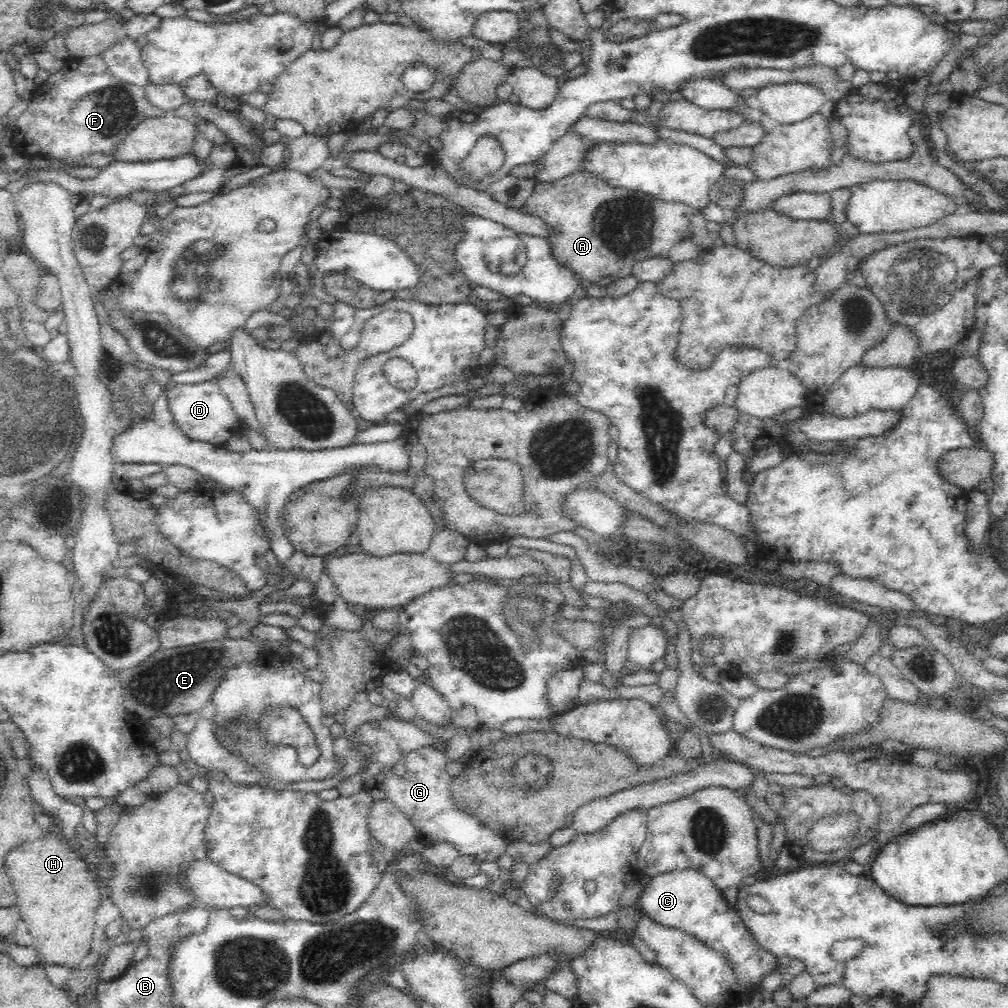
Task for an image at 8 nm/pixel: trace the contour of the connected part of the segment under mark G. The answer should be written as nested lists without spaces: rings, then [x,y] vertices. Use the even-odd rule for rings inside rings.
[[[362,723],[350,736],[351,746],[364,744],[371,746],[372,754],[366,758],[367,768],[364,770],[366,790],[374,801],[386,799],[395,803],[403,814],[415,825],[415,840],[424,846],[436,842],[450,843],[461,855],[478,856],[486,854],[487,860],[498,861],[506,852],[507,841],[492,830],[480,825],[474,817],[465,814],[454,805],[450,795],[452,778],[445,768],[448,757],[443,749],[420,747],[417,752],[404,754],[400,752],[398,741],[385,730]],[[404,762],[406,772],[402,776],[394,774],[394,766]]]

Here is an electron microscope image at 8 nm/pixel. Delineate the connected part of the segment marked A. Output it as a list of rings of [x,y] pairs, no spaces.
[[[583,169],[556,182],[537,183],[532,196],[519,209],[560,229],[560,235],[546,238],[553,245],[554,257],[565,262],[579,278],[602,287],[630,276],[632,265],[639,260],[666,257],[674,244],[689,238],[690,222],[695,213],[685,202],[668,202],[640,190],[612,186],[600,173]]]

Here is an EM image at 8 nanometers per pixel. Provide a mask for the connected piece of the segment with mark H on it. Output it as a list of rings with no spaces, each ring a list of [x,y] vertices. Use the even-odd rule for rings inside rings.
[[[44,835],[44,838],[34,840],[32,837],[28,842],[21,842],[13,846],[5,856],[5,872],[12,878],[14,888],[16,888],[16,896],[18,896],[18,910],[20,916],[24,918],[24,922],[28,924],[30,934],[34,936],[34,946],[38,950],[40,962],[46,964],[60,964],[67,966],[69,969],[78,967],[80,962],[90,952],[90,944],[94,934],[94,908],[100,900],[96,882],[92,880],[86,860],[80,855],[76,856],[74,848],[58,835]]]

